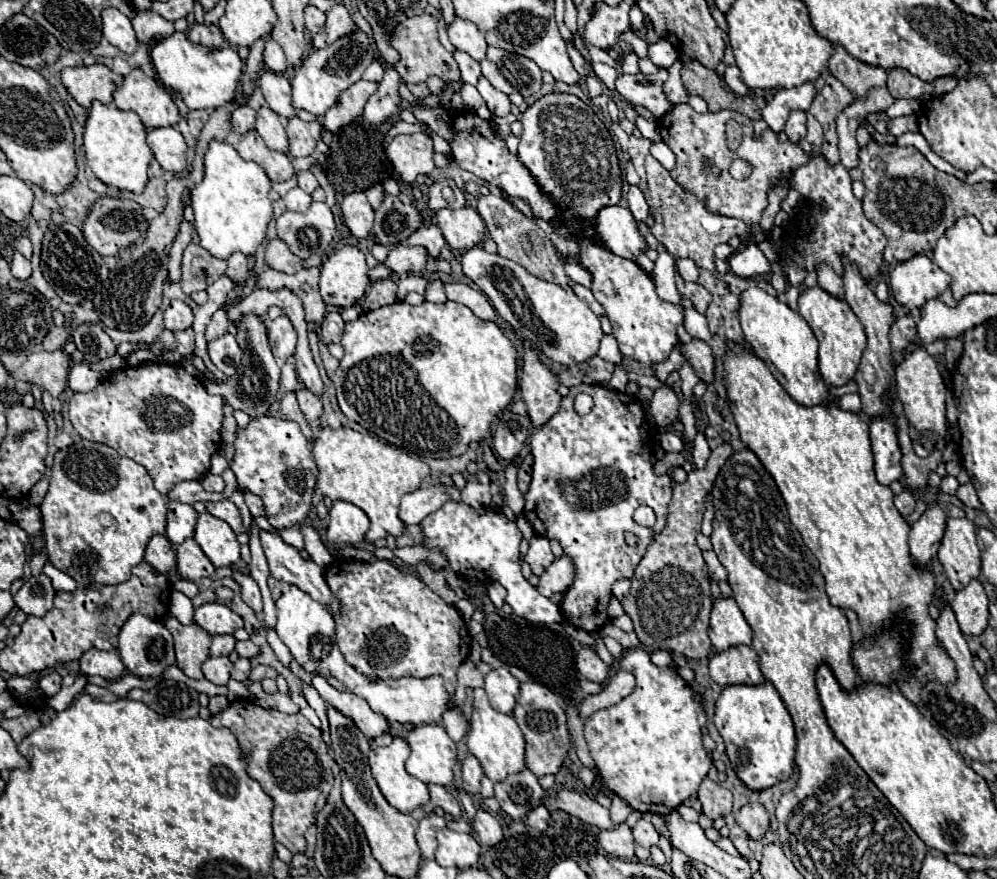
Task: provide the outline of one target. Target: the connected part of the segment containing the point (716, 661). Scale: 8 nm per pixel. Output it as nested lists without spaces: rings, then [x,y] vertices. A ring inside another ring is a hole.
[[[745,644],[715,652],[709,658],[709,672],[719,686],[765,682],[757,664],[757,654]]]

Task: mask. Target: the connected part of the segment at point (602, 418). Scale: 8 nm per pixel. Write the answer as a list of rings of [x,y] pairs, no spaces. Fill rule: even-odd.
[[[599,384],[571,388],[559,412],[531,434],[529,446],[535,462],[523,516],[535,534],[557,540],[571,558],[575,582],[565,592],[561,610],[573,626],[595,632],[609,620],[607,604],[611,584],[617,578],[633,576],[647,544],[665,528],[671,478],[667,474],[661,478],[653,476],[653,468],[647,462],[651,442],[641,400]],[[581,392],[589,394],[595,402],[593,410],[585,416],[573,408],[573,400]],[[641,504],[649,504],[655,510],[655,526],[643,528],[633,522],[633,512]],[[625,532],[637,536],[637,546],[625,542]]]

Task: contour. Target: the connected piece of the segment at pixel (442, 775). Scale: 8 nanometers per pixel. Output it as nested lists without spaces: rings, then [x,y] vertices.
[[[421,724],[407,736],[411,754],[407,772],[425,784],[449,786],[453,780],[453,764],[457,760],[457,744],[439,724]]]

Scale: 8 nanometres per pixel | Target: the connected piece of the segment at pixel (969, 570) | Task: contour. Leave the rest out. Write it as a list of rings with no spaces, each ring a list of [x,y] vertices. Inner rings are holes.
[[[947,518],[937,556],[955,590],[967,586],[971,578],[977,578],[981,572],[981,554],[975,524],[967,518]]]

